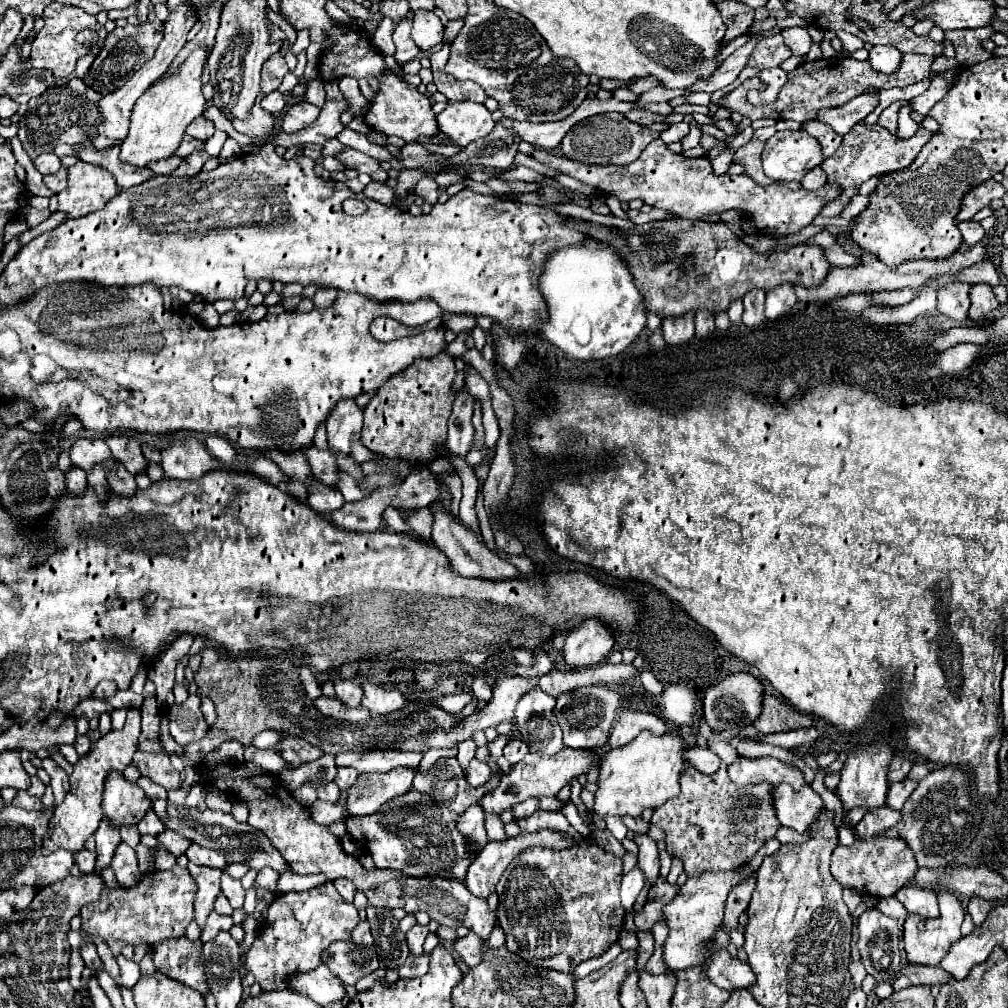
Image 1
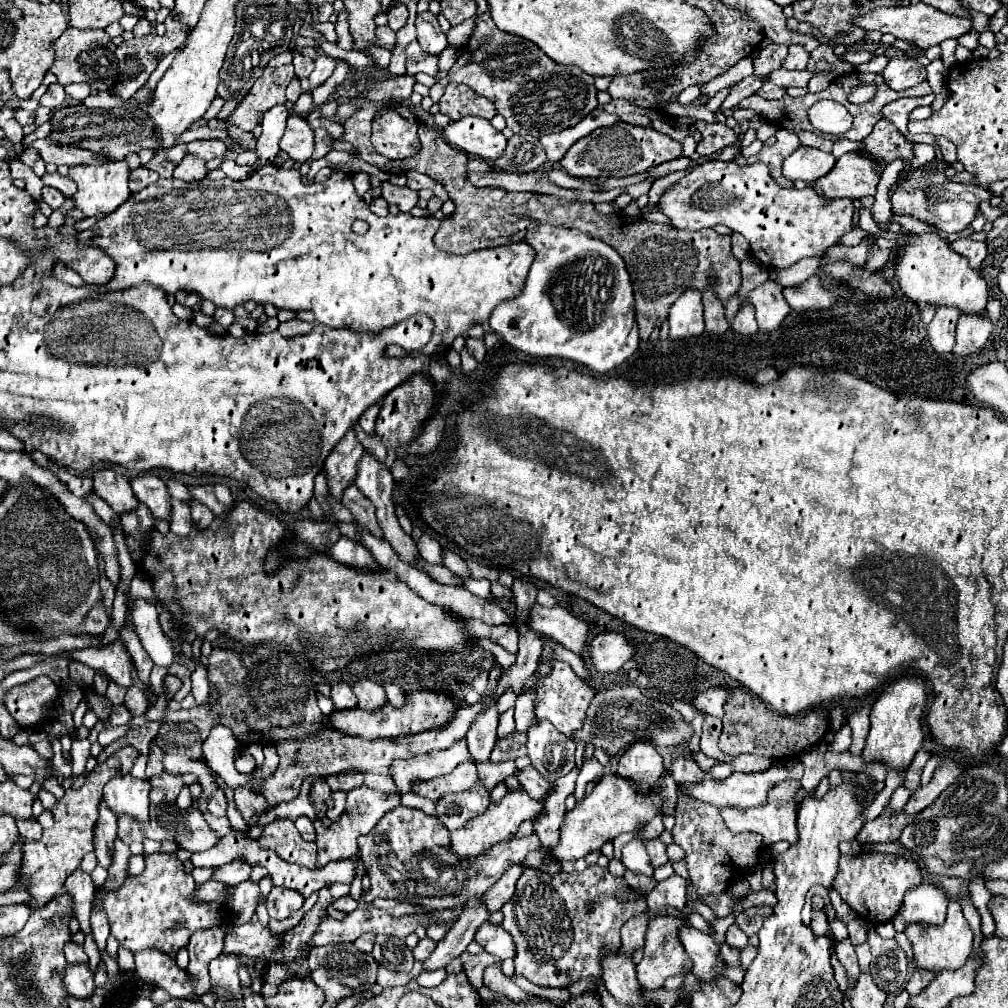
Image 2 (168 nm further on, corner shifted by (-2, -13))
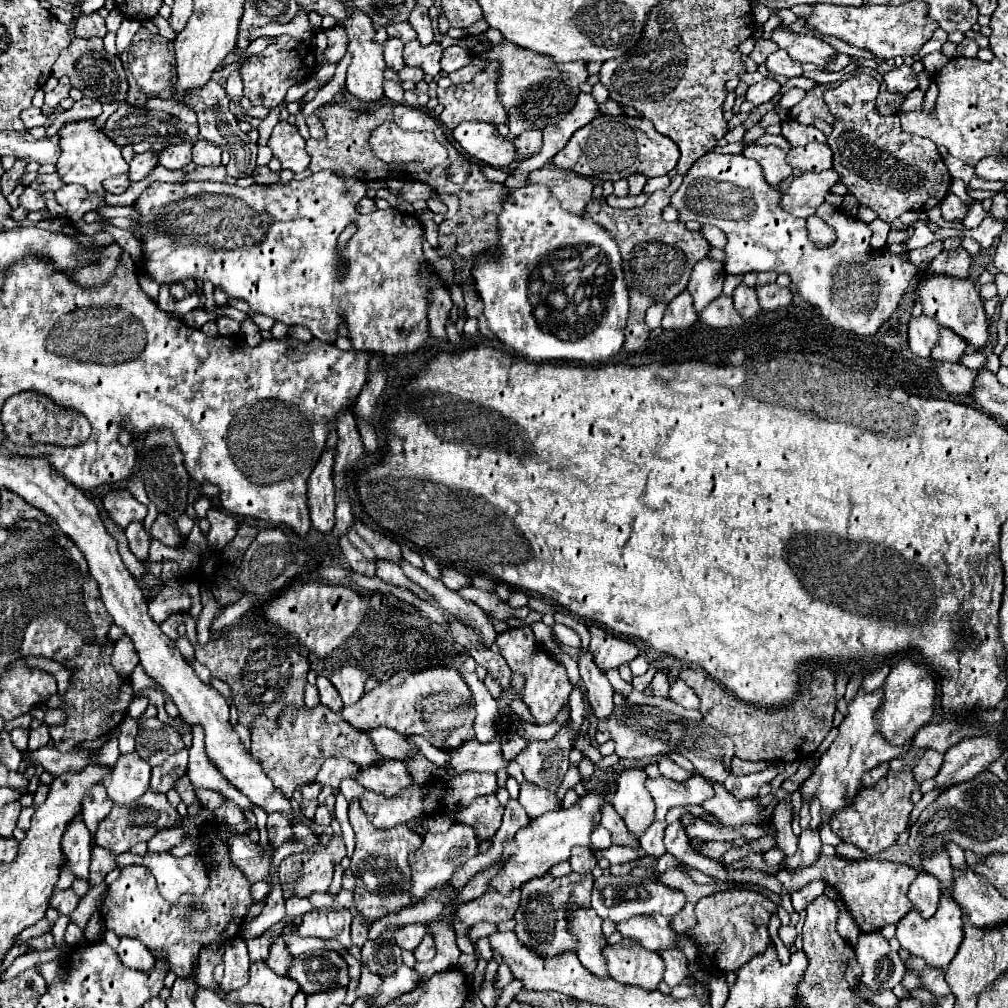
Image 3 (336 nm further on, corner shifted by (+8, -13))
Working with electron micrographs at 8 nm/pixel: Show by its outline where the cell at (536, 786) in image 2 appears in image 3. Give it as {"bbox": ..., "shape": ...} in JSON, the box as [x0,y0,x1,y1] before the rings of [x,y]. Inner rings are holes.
{"bbox":[518,781,550,819],"shape":[[[524,781],[520,785],[520,797],[518,801],[522,803],[522,807],[526,809],[528,817],[534,819],[534,817],[540,817],[542,813],[550,811],[550,793],[548,789],[540,789],[528,781]]]}

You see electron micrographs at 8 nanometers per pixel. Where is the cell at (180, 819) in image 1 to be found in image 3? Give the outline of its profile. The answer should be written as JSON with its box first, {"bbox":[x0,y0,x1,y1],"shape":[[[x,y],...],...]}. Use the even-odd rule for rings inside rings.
{"bbox":[94,789,178,855],"shape":[[[148,789],[142,795],[142,801],[134,801],[134,805],[114,805],[112,811],[100,821],[100,825],[94,833],[94,843],[98,847],[104,847],[104,849],[120,855],[120,853],[126,853],[132,845],[136,845],[140,841],[148,841],[158,831],[162,831],[166,827],[174,827],[176,819],[178,819],[178,811],[176,811],[176,807],[172,807],[168,803],[166,795],[154,793]]]}

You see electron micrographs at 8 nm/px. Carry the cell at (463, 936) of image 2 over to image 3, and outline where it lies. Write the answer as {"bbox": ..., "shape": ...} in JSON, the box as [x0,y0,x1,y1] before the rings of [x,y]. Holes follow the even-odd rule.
{"bbox":[362,965,418,1007],"shape":[[[402,965],[394,975],[384,977],[384,983],[378,987],[378,991],[370,995],[362,995],[362,999],[366,1001],[366,1007],[382,1007],[394,1003],[400,995],[412,991],[416,985],[418,985],[416,971]]]}

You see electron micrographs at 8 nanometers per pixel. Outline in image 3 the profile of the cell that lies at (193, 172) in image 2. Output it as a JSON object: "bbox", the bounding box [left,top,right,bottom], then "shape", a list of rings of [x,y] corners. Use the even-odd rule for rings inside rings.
{"bbox":[158,141,192,169],"shape":[[[190,141],[166,145],[166,149],[158,157],[158,163],[164,165],[166,169],[182,169],[190,161],[192,161],[192,143]]]}

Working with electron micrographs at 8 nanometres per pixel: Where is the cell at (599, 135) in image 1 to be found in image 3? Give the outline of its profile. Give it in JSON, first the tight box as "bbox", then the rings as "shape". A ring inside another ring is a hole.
{"bbox":[552,113,680,181],"shape":[[[600,113],[586,127],[578,129],[570,137],[566,147],[554,155],[552,161],[556,167],[574,171],[584,177],[618,181],[626,179],[632,173],[640,173],[646,177],[668,175],[668,171],[676,167],[678,159],[680,159],[678,145],[670,137],[660,135],[644,117]]]}

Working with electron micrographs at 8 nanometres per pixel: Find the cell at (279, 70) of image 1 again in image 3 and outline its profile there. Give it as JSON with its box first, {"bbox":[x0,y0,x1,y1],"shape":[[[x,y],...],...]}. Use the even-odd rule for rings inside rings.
{"bbox":[240,35,316,109],"shape":[[[290,35],[274,37],[272,43],[262,53],[250,57],[242,65],[240,73],[242,73],[242,81],[244,81],[244,97],[248,97],[254,107],[262,105],[262,107],[274,109],[282,103],[286,91],[292,85],[300,83],[304,77],[308,77],[314,69],[316,69],[316,55],[314,55],[312,45],[296,41]]]}

